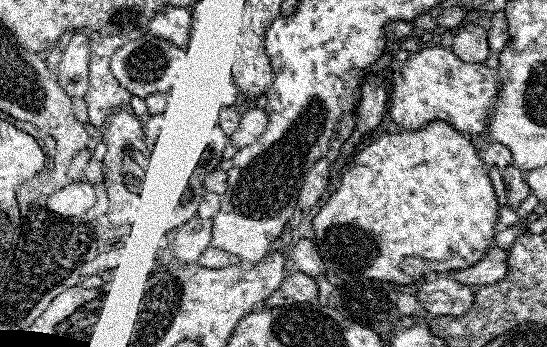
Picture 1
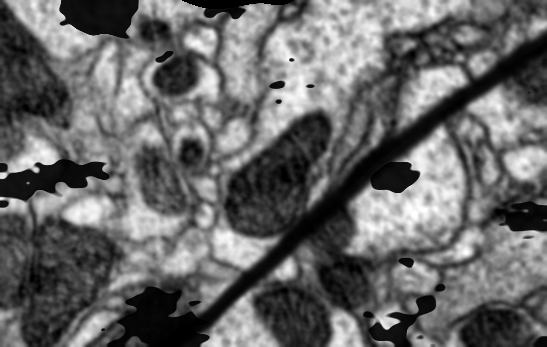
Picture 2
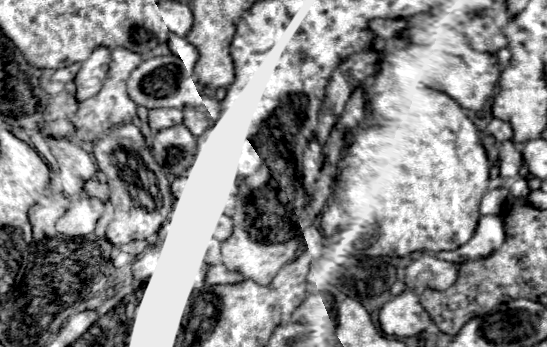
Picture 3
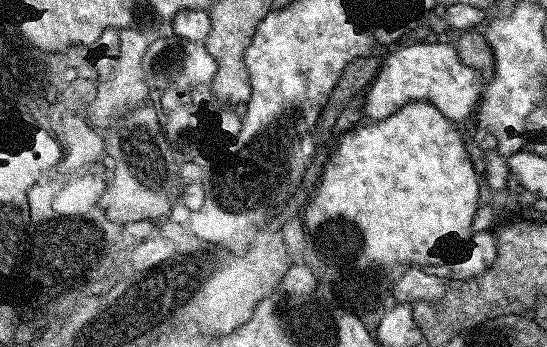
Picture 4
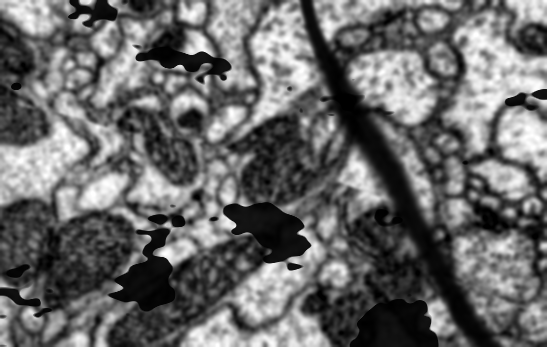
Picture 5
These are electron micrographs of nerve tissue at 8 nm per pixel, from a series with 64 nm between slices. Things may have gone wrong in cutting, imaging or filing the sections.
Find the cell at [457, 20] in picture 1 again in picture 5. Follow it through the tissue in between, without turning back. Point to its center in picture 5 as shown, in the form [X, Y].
[431, 22]

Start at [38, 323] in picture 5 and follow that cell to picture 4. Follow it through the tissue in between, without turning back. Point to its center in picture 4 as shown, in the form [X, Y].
[4, 332]

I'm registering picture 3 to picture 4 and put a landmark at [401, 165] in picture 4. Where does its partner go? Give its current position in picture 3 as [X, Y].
[412, 150]

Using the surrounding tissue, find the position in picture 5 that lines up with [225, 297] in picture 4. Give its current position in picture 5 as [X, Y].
[256, 294]

